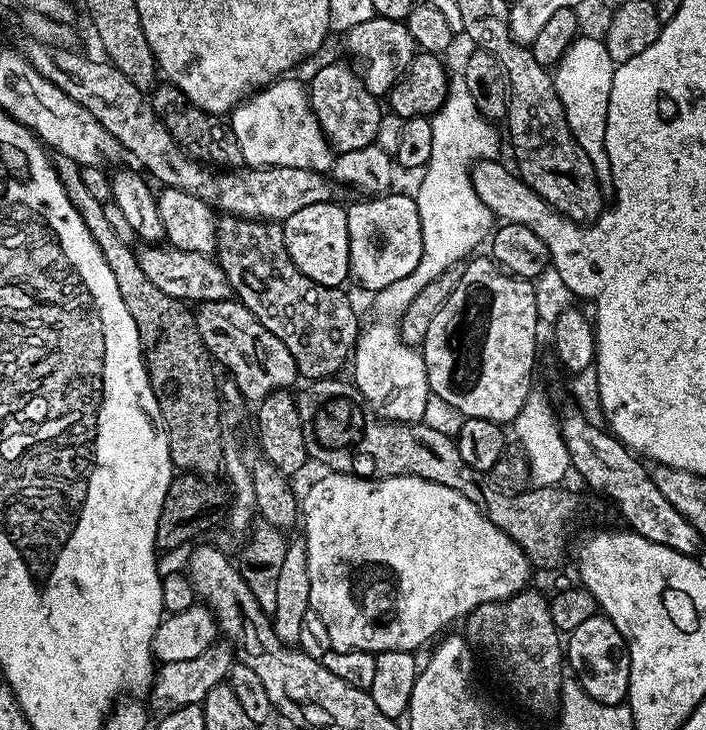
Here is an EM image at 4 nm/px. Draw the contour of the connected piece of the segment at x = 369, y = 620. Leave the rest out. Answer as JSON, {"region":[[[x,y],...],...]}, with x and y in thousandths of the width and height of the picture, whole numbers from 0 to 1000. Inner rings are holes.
{"region":[[[472,645],[459,651],[465,652],[445,659],[438,666],[436,675],[428,679],[428,723],[431,718],[428,738],[433,748],[433,764],[439,775],[439,825],[450,847],[462,852],[462,863],[467,863],[472,893],[494,893],[496,890],[513,890],[528,896],[552,890],[589,893],[610,871],[622,873],[630,864],[627,860],[639,849],[656,851],[663,840],[677,830],[701,822],[721,822],[732,811],[741,811],[749,804],[751,774],[746,759],[711,726],[705,726],[705,721],[700,721],[700,715],[694,715],[683,697],[671,693],[671,688],[666,688],[666,682],[649,677],[649,671],[637,671],[637,666],[626,666],[620,660],[609,660],[603,655],[579,651],[517,655],[492,647]]]}

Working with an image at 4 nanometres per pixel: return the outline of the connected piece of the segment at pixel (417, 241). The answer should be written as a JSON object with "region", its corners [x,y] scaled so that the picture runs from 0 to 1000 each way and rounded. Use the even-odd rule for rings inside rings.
{"region":[[[561,262],[513,271],[518,274],[494,278],[490,285],[496,337],[493,371],[500,385],[504,382],[527,403],[575,381],[575,375],[586,375],[598,353],[598,304],[592,282],[582,267],[571,268]]]}

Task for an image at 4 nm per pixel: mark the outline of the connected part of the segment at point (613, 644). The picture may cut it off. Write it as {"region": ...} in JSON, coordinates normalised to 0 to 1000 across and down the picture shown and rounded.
{"region":[[[846,841],[830,848],[817,862],[802,871],[802,910],[810,914],[809,925],[822,933],[829,951],[854,964],[882,964],[890,951],[890,930],[892,929],[892,901],[890,900],[890,881],[881,868],[864,852],[860,844]]]}

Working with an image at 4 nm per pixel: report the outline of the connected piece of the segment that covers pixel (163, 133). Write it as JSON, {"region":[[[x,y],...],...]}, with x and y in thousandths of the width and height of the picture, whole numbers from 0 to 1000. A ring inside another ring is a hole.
{"region":[[[44,52],[35,56],[31,70],[42,88],[62,107],[99,129],[99,134],[105,134],[118,148],[127,151],[133,162],[144,167],[149,178],[164,188],[171,201],[198,222],[197,229],[217,248],[228,247],[225,251],[231,256],[275,266],[275,271],[292,277],[312,293],[381,304],[399,304],[411,299],[411,293],[428,288],[428,282],[445,282],[450,277],[469,279],[494,273],[494,259],[486,251],[475,252],[469,240],[442,236],[436,230],[340,227],[333,233],[302,233],[246,190],[217,151],[215,138],[205,122],[190,118],[190,112],[184,112],[184,107],[178,107],[178,101],[173,101],[173,96],[163,93],[152,81],[129,82],[125,77],[101,71],[101,64],[96,63],[61,60],[58,55]]]}

